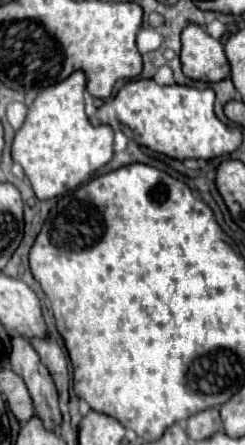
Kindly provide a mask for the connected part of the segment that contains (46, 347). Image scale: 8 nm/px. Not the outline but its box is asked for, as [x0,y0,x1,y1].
[31,338,69,402]

